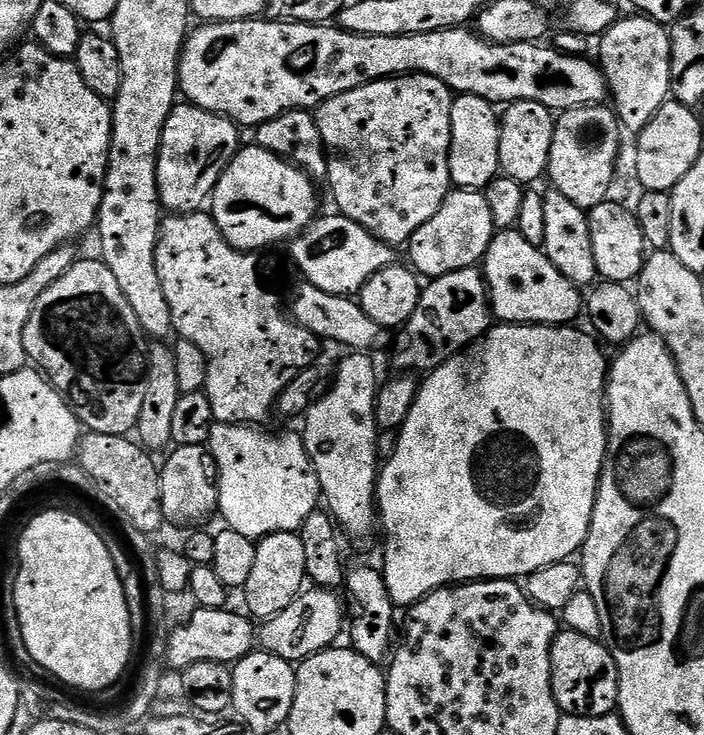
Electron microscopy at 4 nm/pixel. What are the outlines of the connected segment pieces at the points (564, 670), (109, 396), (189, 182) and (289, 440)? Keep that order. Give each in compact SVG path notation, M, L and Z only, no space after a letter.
M557 631L550 650L552 667L552 693L561 713L565 716L611 716L620 702L620 675L608 645L586 638L586 634Z
M77 259L70 270L66 270L66 274L62 274L62 278L58 278L58 282L51 284L42 295L36 300L34 310L30 314L30 318L26 322L26 330L24 331L24 354L25 357L39 371L48 377L48 381L53 384L65 397L72 406L73 412L79 418L81 425L88 432L97 432L98 434L114 434L115 436L128 436L135 433L136 423L138 422L138 414L142 414L142 398L146 394L145 379L148 374L148 349L150 347L149 337L145 336L138 314L134 314L134 310L130 306L130 302L126 298L126 294L122 294L122 286L118 286L118 278L114 278L112 271L108 269L103 259L84 260Z
M187 102L177 103L162 130L158 158L158 190L161 205L169 213L201 211L209 203L216 183L242 147L241 129L225 116L216 116Z
M213 424L207 449L216 463L216 479L219 483L219 515L224 515L223 523L246 538L261 541L266 536L279 532L299 533L302 522L317 511L322 493L318 474L304 445L304 437L299 431L288 432L285 436L267 436L259 427L247 424Z

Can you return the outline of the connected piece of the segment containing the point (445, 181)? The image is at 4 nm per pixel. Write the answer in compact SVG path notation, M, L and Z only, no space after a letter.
M409 74L407 76L392 76L389 80L375 80L369 84L358 86L349 92L343 92L337 96L332 96L325 104L321 104L315 109L314 115L318 122L318 130L322 130L322 142L328 149L328 178L327 187L332 187L332 200L336 203L335 211L341 216L350 218L358 222L370 234L374 234L384 244L393 246L407 245L412 235L418 230L418 226L426 226L434 214L442 206L442 202L447 198L450 189L453 187L450 178L450 110L454 93L447 88L441 80L433 76L422 76L419 74Z

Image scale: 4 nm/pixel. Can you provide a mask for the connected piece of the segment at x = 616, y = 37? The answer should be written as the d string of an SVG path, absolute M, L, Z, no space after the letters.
M631 14L617 19L616 23L599 37L600 57L598 63L603 71L611 103L614 105L616 117L620 119L621 129L625 133L639 134L643 128L658 114L658 110L667 104L672 91L672 37L665 25L659 24L643 14Z

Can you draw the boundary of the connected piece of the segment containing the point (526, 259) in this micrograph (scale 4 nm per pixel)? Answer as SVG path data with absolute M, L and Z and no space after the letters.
M500 230L492 237L488 253L482 261L482 271L488 285L488 297L491 300L493 317L502 324L547 324L549 326L568 326L576 319L581 319L586 300L581 289L550 258L546 258L543 250L530 246L526 238L515 230Z

